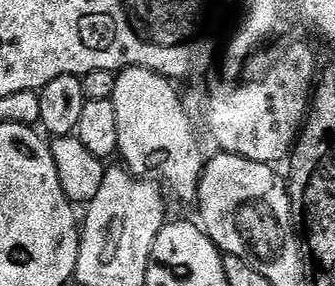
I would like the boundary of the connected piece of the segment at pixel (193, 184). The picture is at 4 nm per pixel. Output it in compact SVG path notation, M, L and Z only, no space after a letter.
M121 69L114 83L114 112L118 119L118 157L133 177L151 179L159 183L169 194L173 193L180 201L195 202L200 186L200 174L204 172L206 153L200 150L196 129L175 93L173 82L149 69Z

